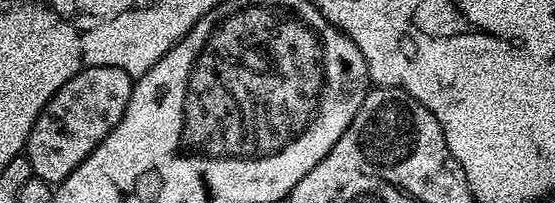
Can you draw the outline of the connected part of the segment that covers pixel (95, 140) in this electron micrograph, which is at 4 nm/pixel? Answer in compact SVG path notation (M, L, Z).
M97 66L96 68L84 68L68 84L64 84L48 100L48 104L40 112L36 124L32 124L32 132L26 141L25 157L30 160L30 172L33 177L51 184L63 182L78 165L88 157L93 150L120 124L124 112L128 108L128 100L134 91L135 79L130 77L124 68L112 68L111 66Z

